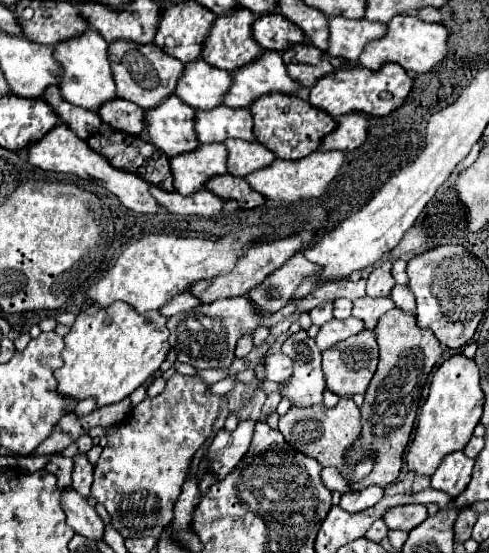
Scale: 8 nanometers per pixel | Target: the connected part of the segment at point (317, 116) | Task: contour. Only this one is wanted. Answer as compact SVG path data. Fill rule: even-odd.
M279 93L265 95L257 99L255 105L251 105L251 113L255 119L253 131L257 141L267 149L271 149L279 159L289 159L289 161L303 159L309 153L317 151L323 137L335 131L337 127L337 121L331 115L327 115L325 111L319 111L311 103L293 95L279 95Z

